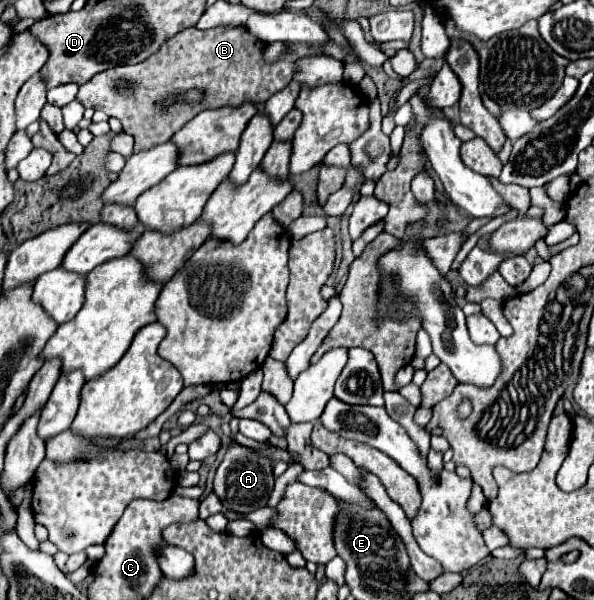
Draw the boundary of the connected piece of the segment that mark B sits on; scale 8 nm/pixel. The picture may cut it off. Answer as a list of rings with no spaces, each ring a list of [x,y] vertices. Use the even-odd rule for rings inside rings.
[[[217,26],[211,30],[199,30],[199,28],[185,28],[179,34],[175,34],[173,38],[169,38],[161,50],[157,54],[153,54],[151,58],[147,58],[145,62],[139,62],[135,66],[121,66],[121,68],[109,68],[105,72],[99,72],[97,76],[93,76],[93,80],[85,82],[83,86],[79,86],[77,92],[77,100],[85,106],[85,108],[95,108],[95,110],[103,110],[109,116],[115,116],[121,120],[125,132],[135,136],[135,148],[133,152],[139,150],[147,150],[153,148],[161,142],[167,142],[185,122],[189,122],[189,118],[193,118],[195,114],[199,114],[205,108],[223,108],[223,106],[241,106],[245,102],[267,102],[275,92],[283,90],[289,82],[291,76],[295,72],[295,60],[307,54],[321,54],[321,52],[313,52],[311,48],[307,48],[305,44],[291,44],[291,54],[281,58],[275,64],[267,64],[263,60],[263,48],[265,44],[257,38],[253,38],[245,26]],[[187,88],[203,88],[207,92],[205,100],[201,104],[173,104],[167,112],[157,112],[157,102],[167,94],[167,92],[175,92],[175,90],[187,90]]]

